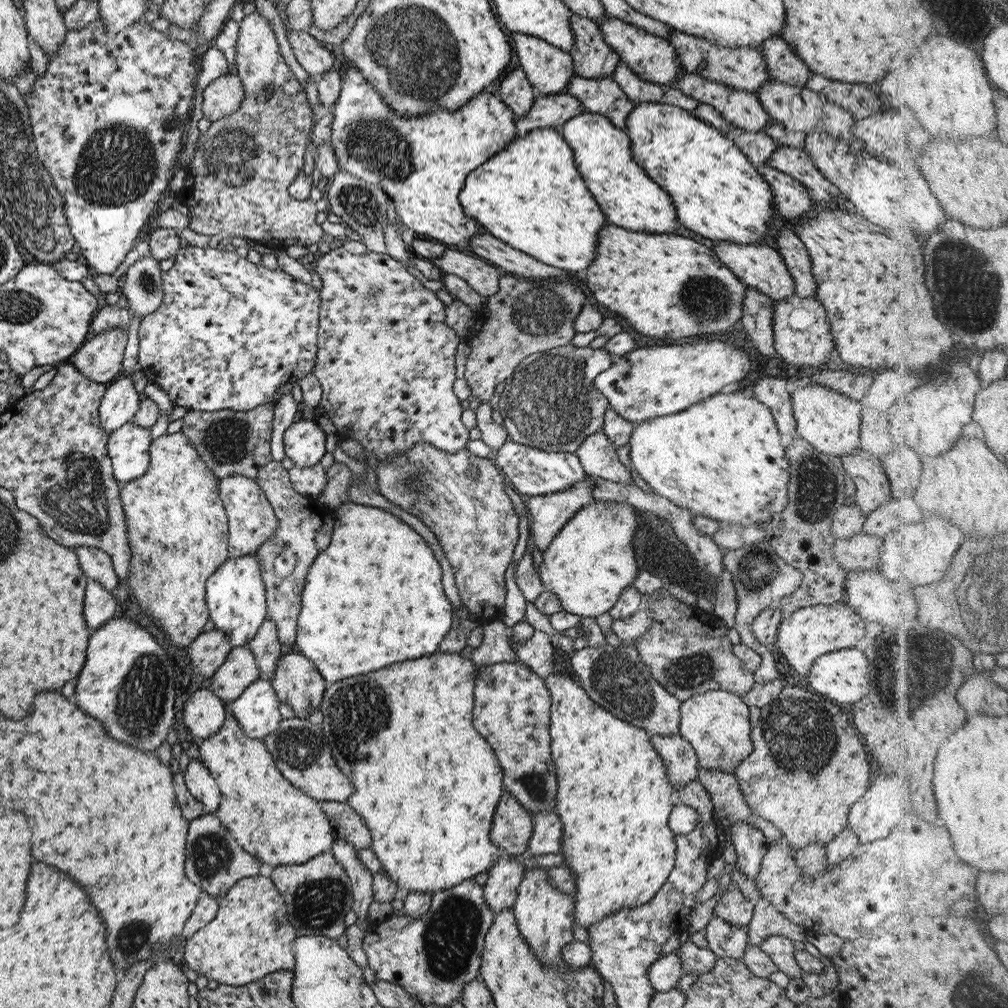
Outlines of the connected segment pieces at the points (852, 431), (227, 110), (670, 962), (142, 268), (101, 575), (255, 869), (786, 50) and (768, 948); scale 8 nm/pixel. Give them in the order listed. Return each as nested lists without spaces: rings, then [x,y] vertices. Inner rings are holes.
[[[807,383],[790,394],[797,436],[819,452],[841,458],[859,447],[859,404],[844,394],[817,383]]]
[[[230,70],[209,82],[203,89],[202,104],[198,107],[197,116],[208,121],[225,118],[238,109],[242,96],[240,78]]]
[[[675,951],[660,957],[647,969],[648,981],[654,994],[675,989],[682,973],[682,962]]]
[[[143,256],[129,266],[122,278],[120,279],[120,289],[119,294],[127,300],[129,306],[128,310],[131,315],[138,314],[142,318],[153,312],[162,301],[162,290],[161,290],[161,279],[160,279],[160,269],[159,262],[151,256]]]
[[[73,546],[71,550],[78,558],[79,568],[86,578],[97,581],[105,590],[115,590],[119,579],[112,567],[111,557],[102,550],[87,546]]]
[[[203,814],[189,822],[187,842],[185,842],[185,876],[197,885],[205,894],[219,898],[226,893],[237,880],[259,875],[260,862],[241,848],[237,841],[229,836],[221,826],[217,816]]]
[[[780,36],[763,40],[759,48],[771,79],[789,86],[805,87],[811,71]]]
[[[779,935],[768,936],[758,944],[758,948],[761,952],[765,952],[774,966],[789,979],[803,976],[803,971],[797,966],[794,958],[794,947],[791,939]]]

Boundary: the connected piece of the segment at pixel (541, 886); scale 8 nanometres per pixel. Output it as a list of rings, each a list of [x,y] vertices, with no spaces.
[[[544,867],[524,869],[512,911],[518,931],[531,954],[547,966],[570,969],[573,966],[561,959],[561,950],[568,942],[574,940],[571,931],[574,922],[574,900],[570,894],[562,893],[548,881],[546,869]]]

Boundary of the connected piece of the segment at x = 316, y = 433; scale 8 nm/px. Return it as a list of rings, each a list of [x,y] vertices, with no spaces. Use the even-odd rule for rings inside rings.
[[[302,412],[283,432],[284,453],[295,466],[315,466],[325,453],[325,434],[313,418]]]

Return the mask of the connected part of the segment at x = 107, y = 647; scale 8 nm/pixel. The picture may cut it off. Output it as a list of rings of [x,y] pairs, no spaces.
[[[114,617],[91,631],[86,646],[85,663],[77,676],[75,702],[77,706],[99,720],[109,736],[127,742],[135,748],[153,752],[166,739],[173,723],[174,672],[173,662],[165,650],[143,627],[129,617]]]

